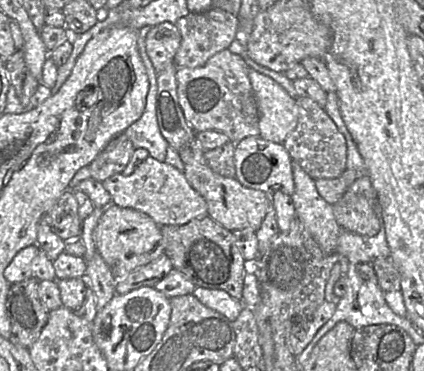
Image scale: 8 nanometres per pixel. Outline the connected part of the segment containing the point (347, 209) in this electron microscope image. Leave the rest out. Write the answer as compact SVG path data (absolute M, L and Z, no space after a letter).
M347 190L332 206L335 219L343 229L369 237L379 232L380 221L364 195Z

